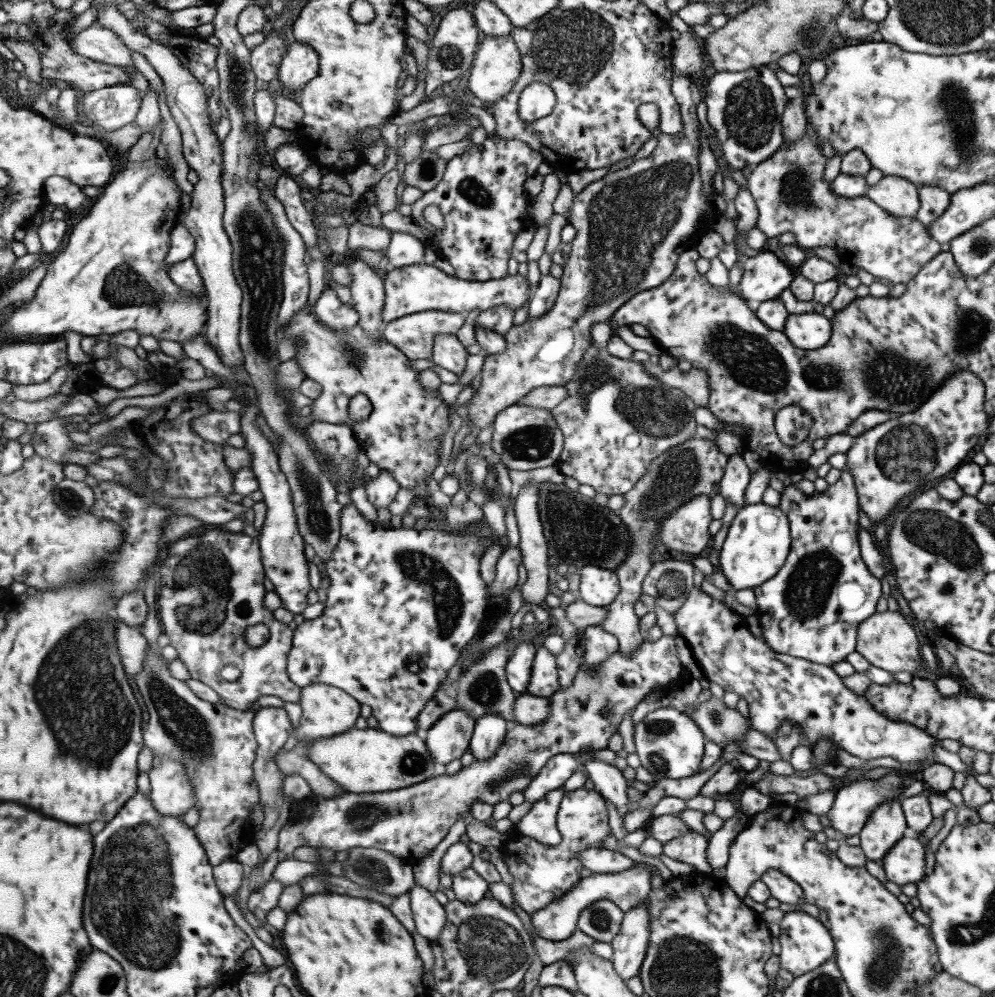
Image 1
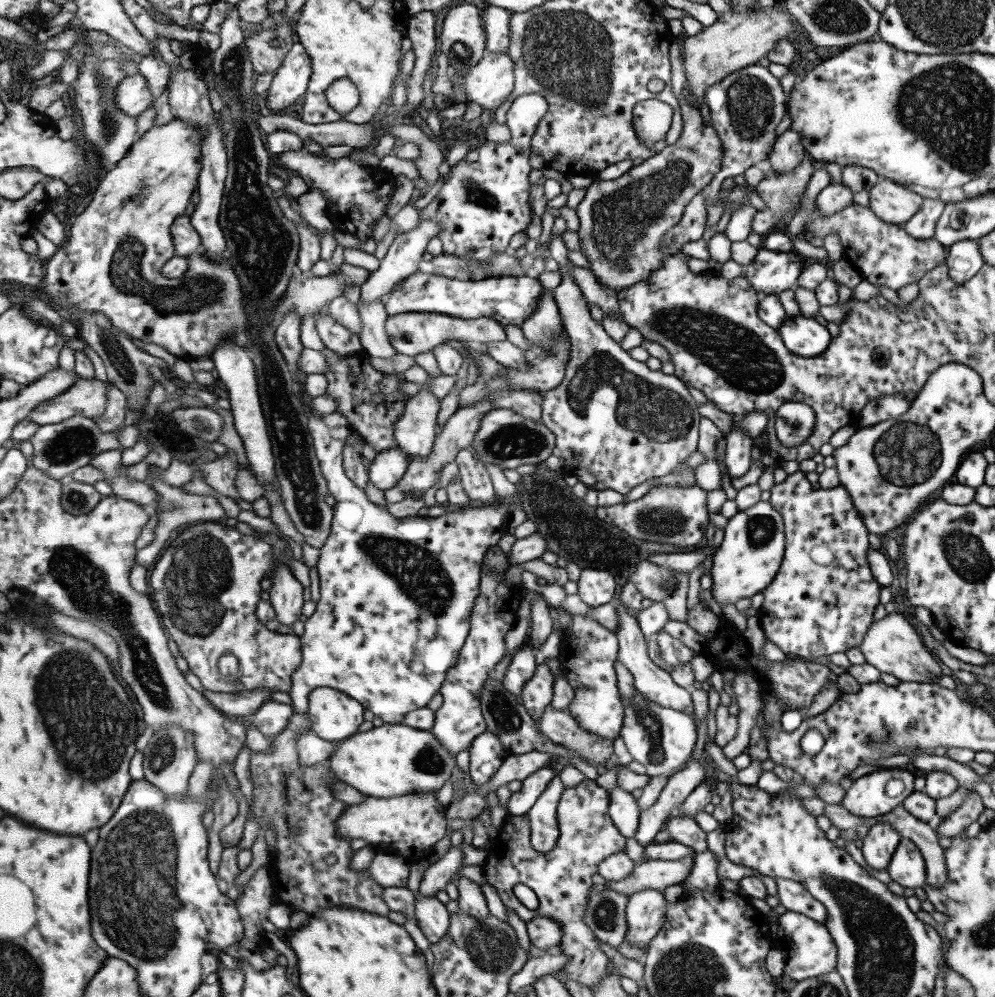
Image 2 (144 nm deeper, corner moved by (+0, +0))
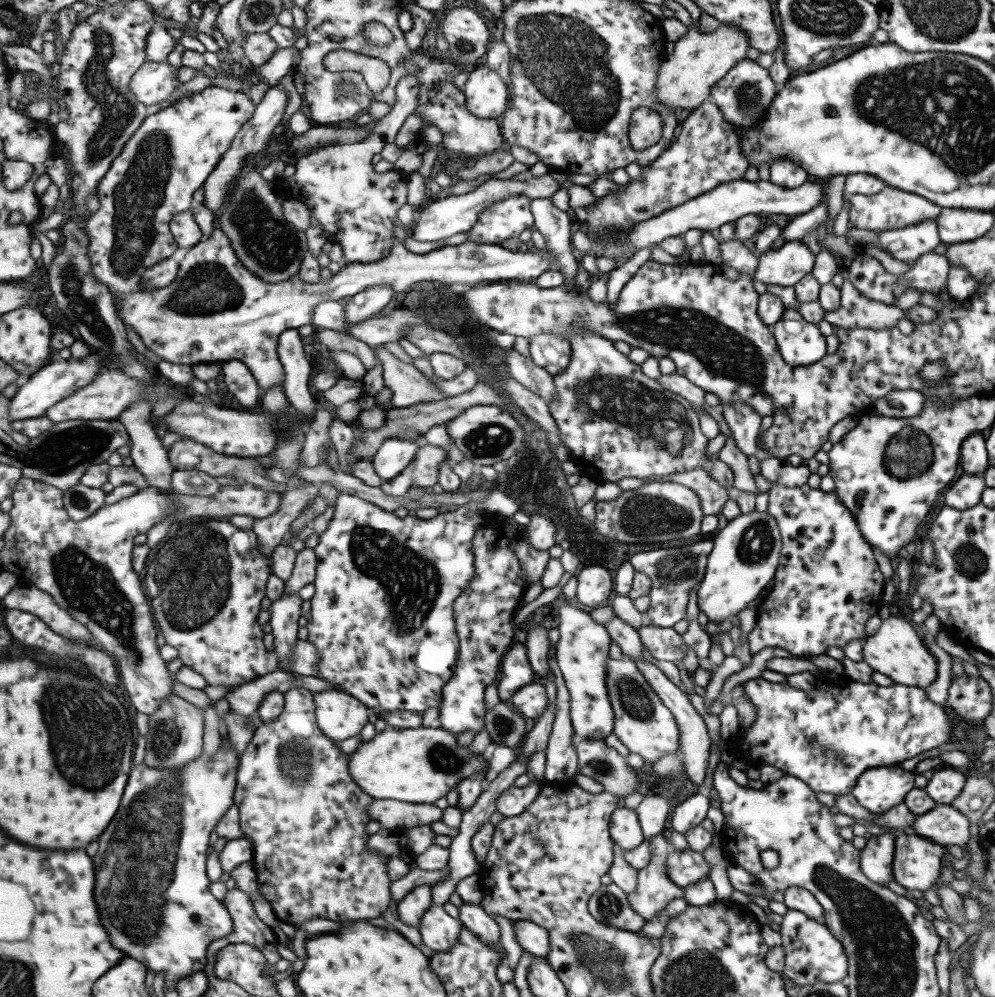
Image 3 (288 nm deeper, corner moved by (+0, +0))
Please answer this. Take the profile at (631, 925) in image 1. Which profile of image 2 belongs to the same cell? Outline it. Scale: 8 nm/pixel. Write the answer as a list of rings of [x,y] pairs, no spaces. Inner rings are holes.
[[[649,888],[633,892],[625,908],[627,934],[623,942],[631,942],[645,950],[665,922],[665,910],[667,910],[665,904],[667,902],[663,898],[663,892]]]

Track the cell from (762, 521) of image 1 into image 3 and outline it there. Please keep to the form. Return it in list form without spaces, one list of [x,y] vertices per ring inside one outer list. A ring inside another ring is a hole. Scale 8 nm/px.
[[[769,512],[739,514],[717,530],[711,536],[711,542],[713,550],[707,556],[707,570],[695,592],[695,602],[699,612],[703,612],[709,622],[719,624],[725,618],[733,620],[739,610],[771,586],[779,566],[783,542],[779,526]]]

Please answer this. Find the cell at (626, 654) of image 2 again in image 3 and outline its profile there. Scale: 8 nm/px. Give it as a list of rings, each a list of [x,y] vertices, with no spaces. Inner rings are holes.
[[[633,660],[639,668],[639,672],[645,676],[649,688],[659,696],[659,700],[671,710],[675,722],[677,722],[677,730],[679,730],[679,754],[683,756],[683,766],[685,766],[685,776],[687,780],[693,784],[693,786],[703,786],[703,780],[705,780],[705,770],[707,770],[707,764],[709,764],[709,738],[707,738],[707,730],[705,730],[705,724],[703,720],[699,718],[699,714],[693,710],[693,706],[689,704],[685,692],[681,692],[681,688],[673,686],[659,668],[655,668],[653,664],[649,664],[649,660]]]

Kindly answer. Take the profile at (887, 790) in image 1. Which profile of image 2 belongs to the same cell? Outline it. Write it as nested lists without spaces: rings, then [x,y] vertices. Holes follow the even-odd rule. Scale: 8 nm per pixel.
[[[885,768],[881,772],[871,772],[845,786],[843,802],[839,806],[861,820],[879,818],[885,816],[887,812],[893,812],[893,808],[897,808],[911,792],[915,792],[913,782],[915,776],[899,768]],[[889,780],[901,780],[903,784],[901,794],[895,798],[885,794],[885,786]]]

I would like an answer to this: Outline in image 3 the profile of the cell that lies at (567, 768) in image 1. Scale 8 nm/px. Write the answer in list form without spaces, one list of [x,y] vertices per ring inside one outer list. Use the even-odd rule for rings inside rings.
[[[531,778],[529,788],[509,788],[501,794],[501,798],[497,800],[497,810],[501,816],[505,818],[513,818],[513,816],[521,816],[523,812],[527,812],[527,808],[539,798],[541,790],[545,788],[545,782],[539,782],[535,778]]]

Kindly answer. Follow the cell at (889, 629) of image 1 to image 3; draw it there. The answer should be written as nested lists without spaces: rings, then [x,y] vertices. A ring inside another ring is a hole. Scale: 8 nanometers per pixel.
[[[895,616],[883,620],[873,636],[863,638],[863,662],[875,672],[881,672],[891,678],[893,684],[905,684],[923,690],[937,676],[937,660],[923,644],[923,636],[919,634],[919,630],[913,624],[907,624],[905,620]]]

